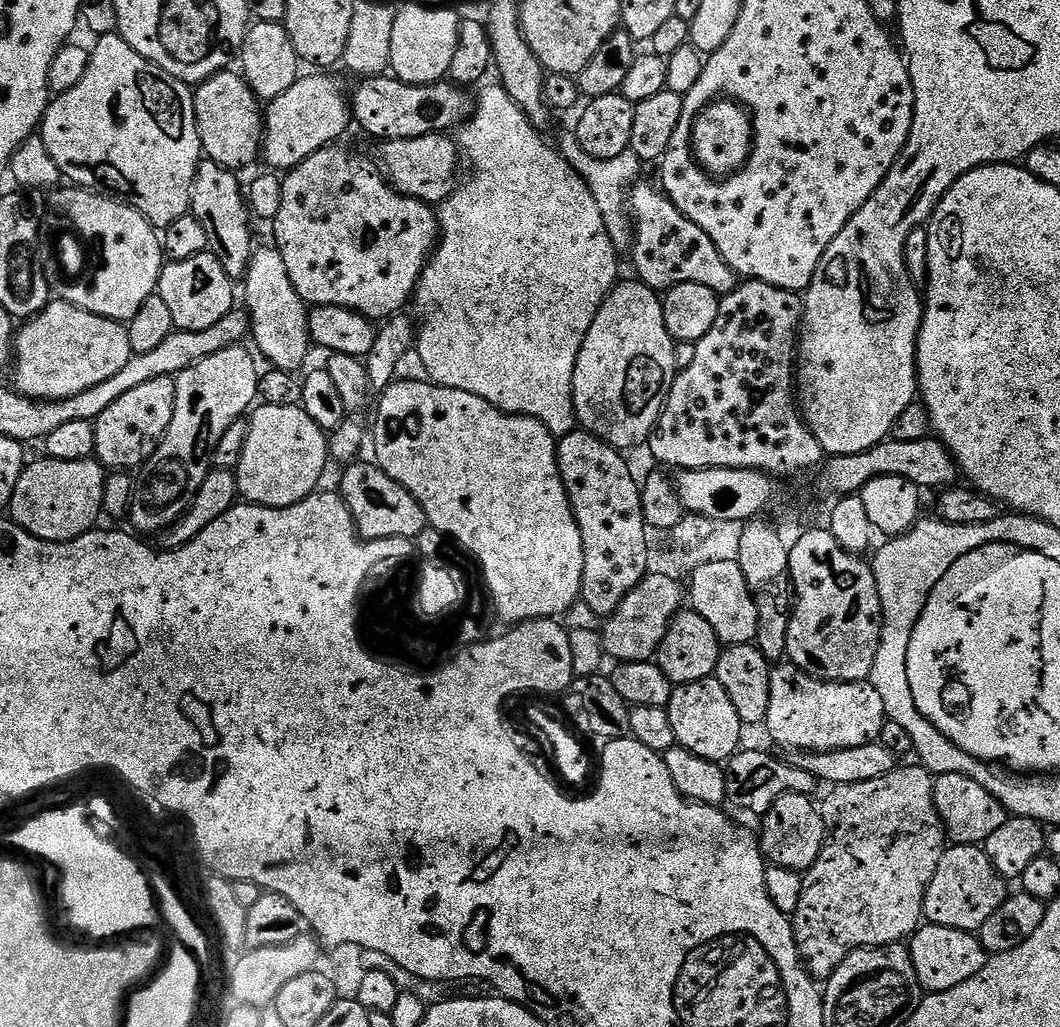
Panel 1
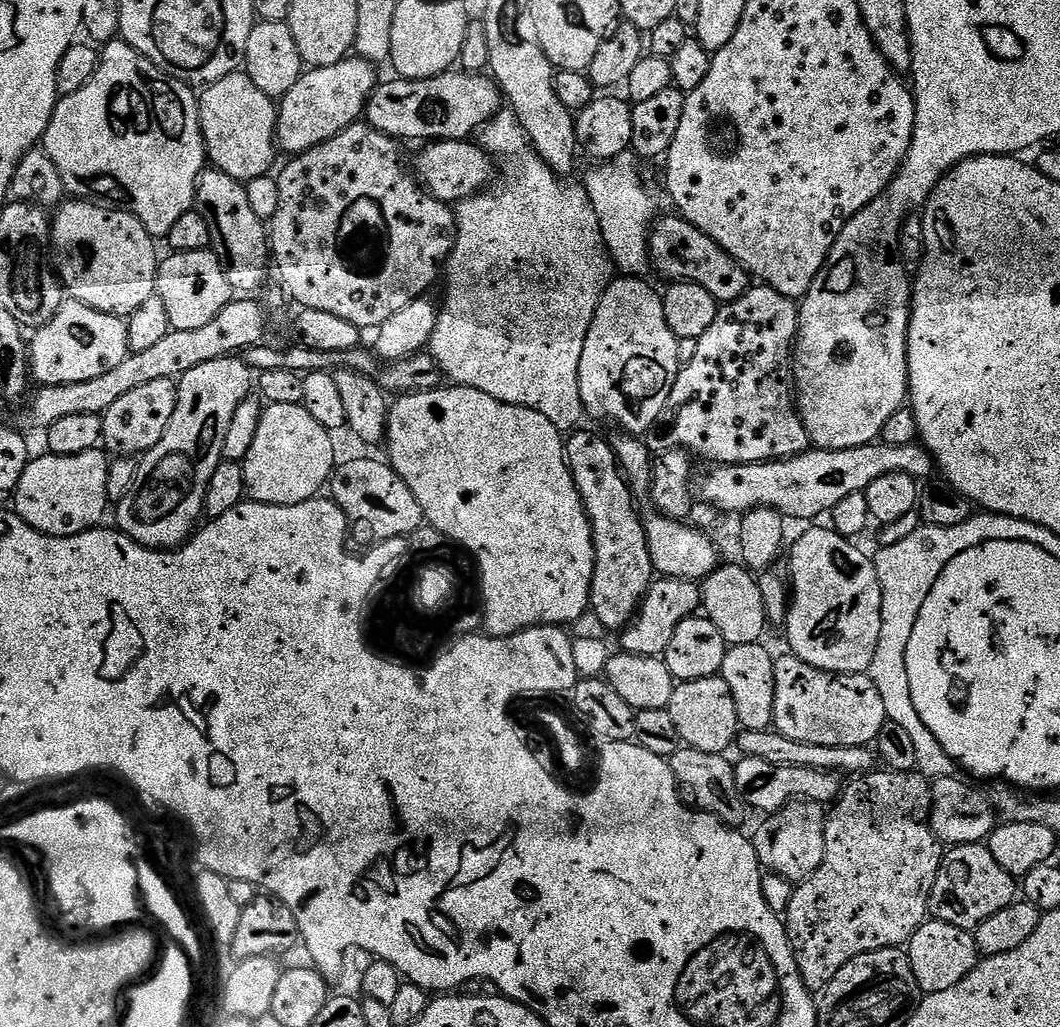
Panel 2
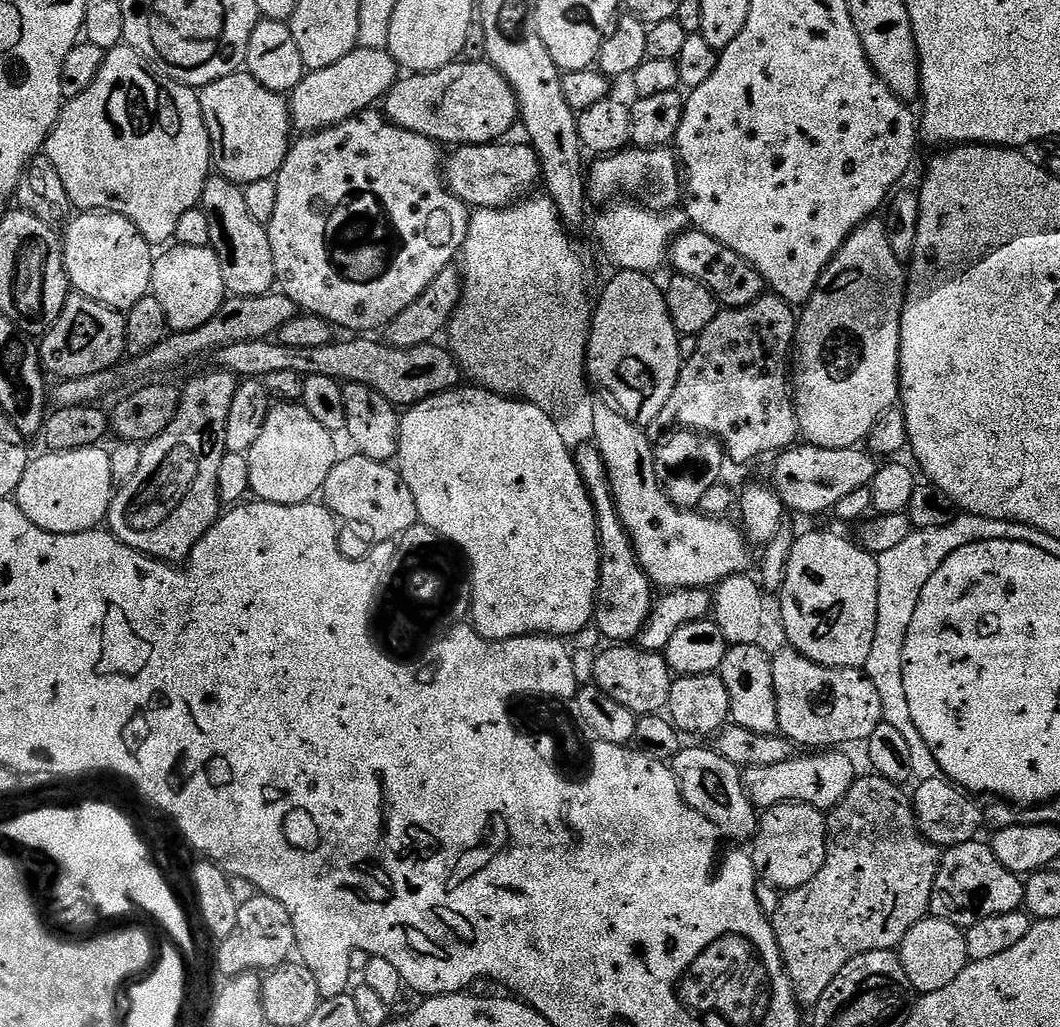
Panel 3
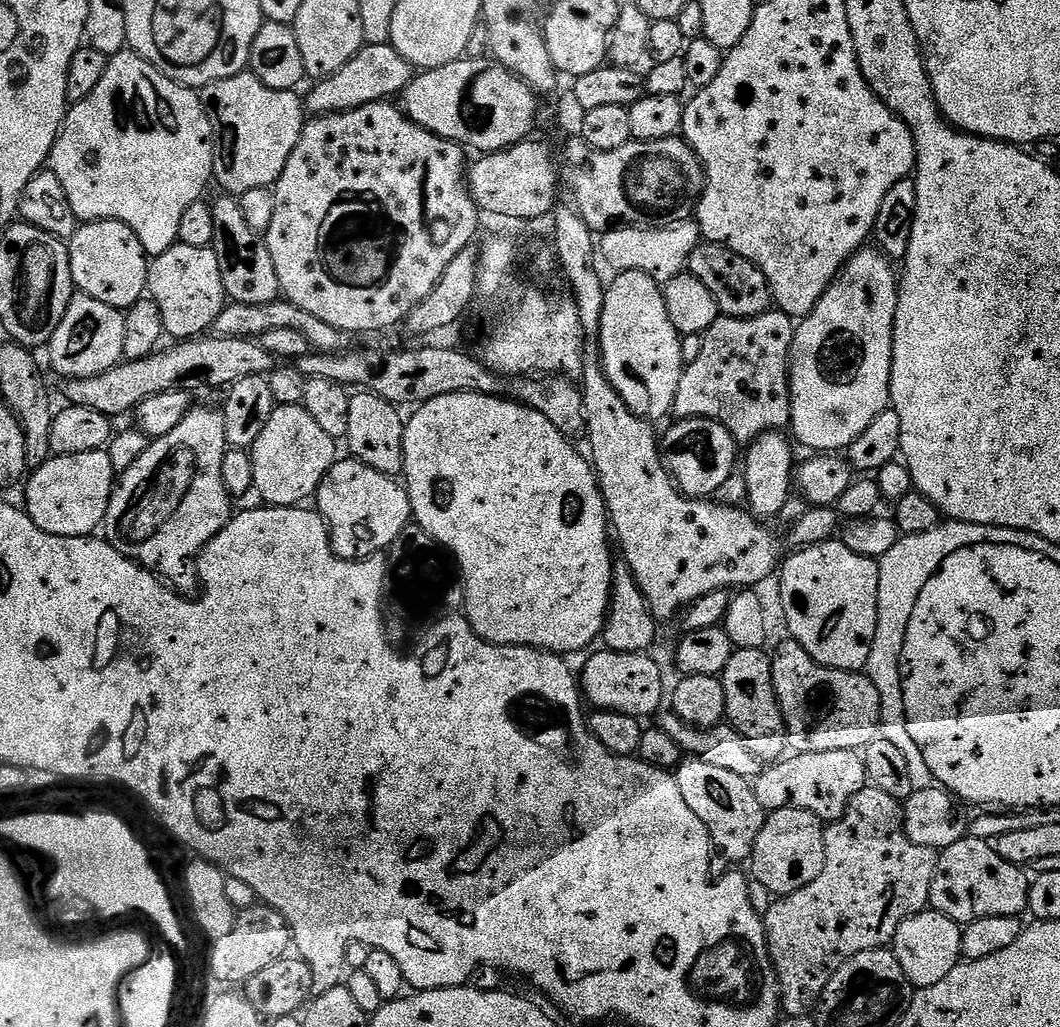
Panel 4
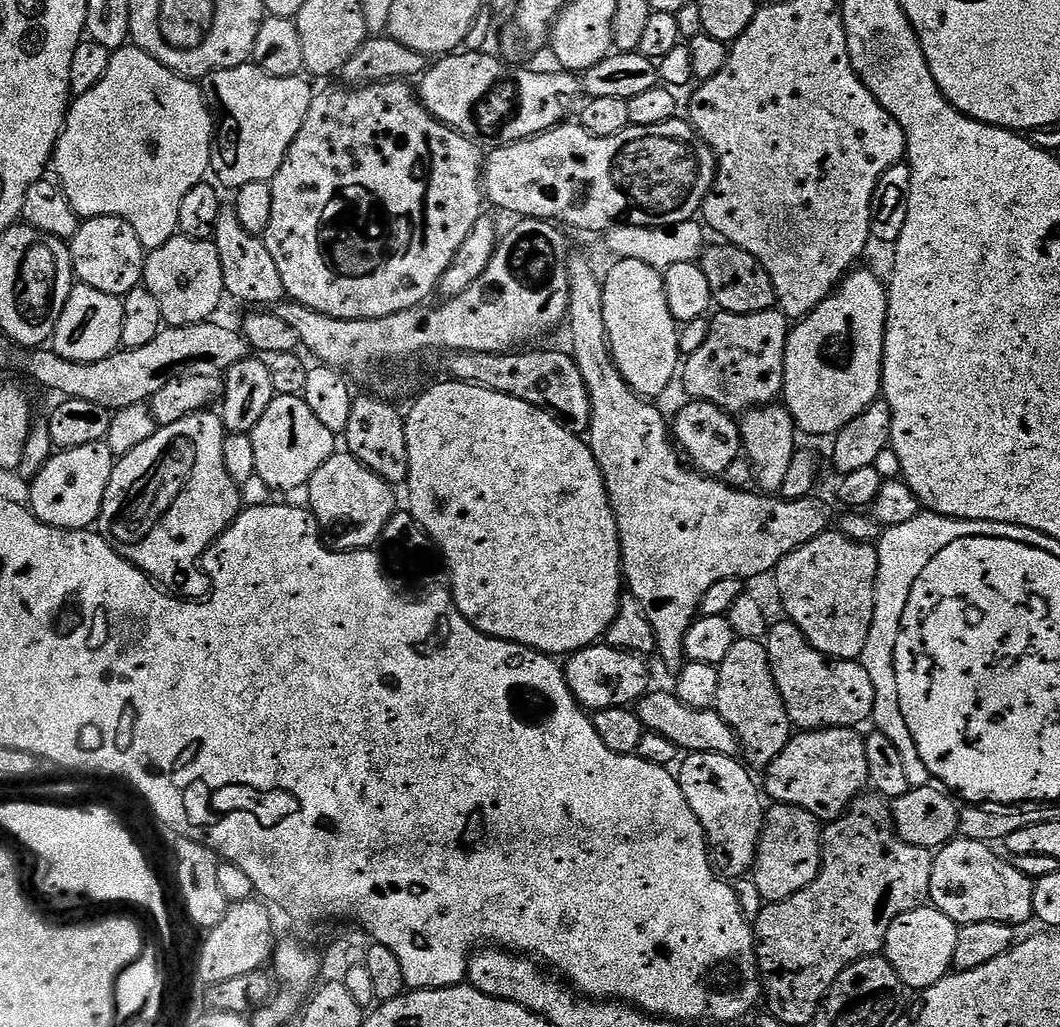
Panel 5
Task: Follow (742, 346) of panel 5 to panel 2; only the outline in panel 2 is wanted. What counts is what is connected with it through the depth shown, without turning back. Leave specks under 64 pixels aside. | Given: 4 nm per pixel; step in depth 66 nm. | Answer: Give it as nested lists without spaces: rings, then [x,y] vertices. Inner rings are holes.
[[[767,286],[749,287],[745,296],[723,305],[717,311],[710,330],[706,330],[706,334],[702,334],[700,339],[697,340],[694,358],[690,358],[690,362],[683,365],[676,375],[676,381],[670,390],[670,398],[666,398],[666,406],[662,410],[660,419],[657,420],[654,427],[648,429],[646,443],[649,452],[659,454],[680,449],[693,457],[701,456],[704,460],[713,460],[711,463],[719,466],[722,464],[760,464],[763,460],[789,460],[792,456],[809,451],[810,441],[804,429],[804,423],[800,421],[798,404],[794,399],[792,365],[794,363],[794,345],[796,343],[796,327],[798,325],[800,325],[800,314],[797,301],[791,300],[789,296],[778,294],[778,290]]]

